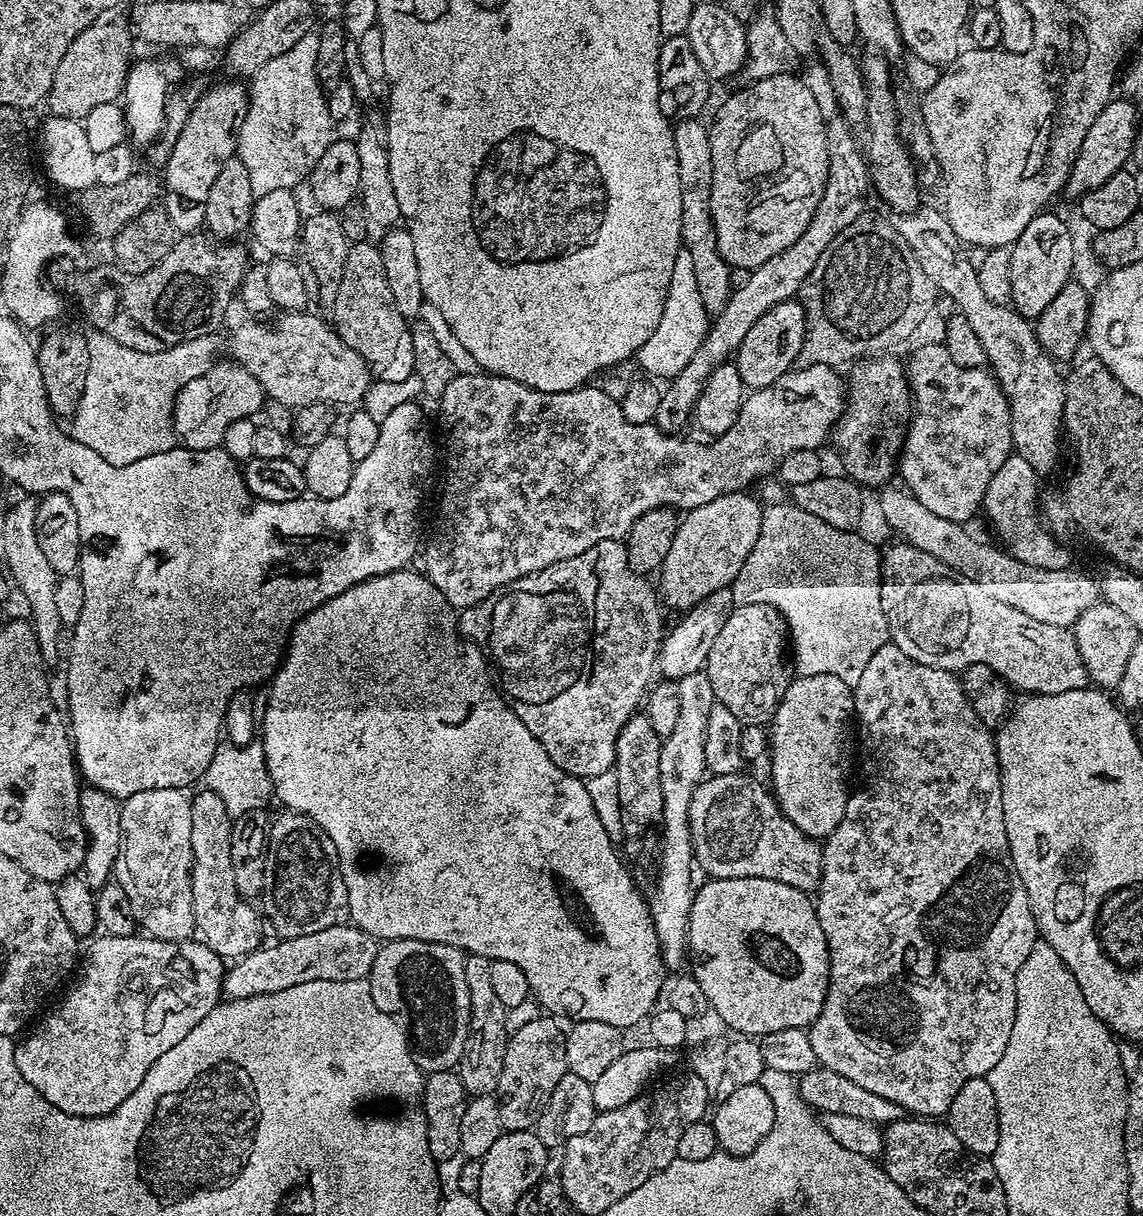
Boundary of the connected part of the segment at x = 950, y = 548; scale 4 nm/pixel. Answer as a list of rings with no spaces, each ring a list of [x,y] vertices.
[[[885,487],[880,493],[880,512],[887,524],[901,536],[905,543],[938,558],[944,565],[965,574],[966,578],[978,582],[998,602],[1021,610],[1038,622],[1050,626],[1073,627],[1076,620],[1094,603],[1099,601],[1099,581],[1077,568],[1044,570],[1026,564],[1009,551],[990,544],[978,542],[957,521],[939,518],[923,506],[912,494],[901,487]]]

